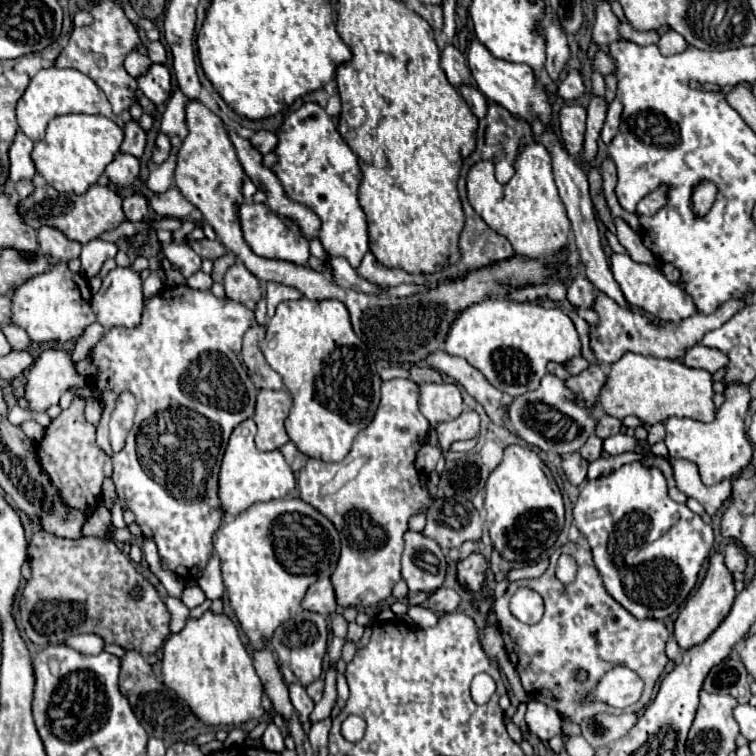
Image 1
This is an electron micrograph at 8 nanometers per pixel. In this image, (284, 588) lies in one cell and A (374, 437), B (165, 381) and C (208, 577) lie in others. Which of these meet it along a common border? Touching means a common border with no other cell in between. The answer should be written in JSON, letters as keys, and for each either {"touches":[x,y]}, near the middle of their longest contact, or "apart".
{"A":{"touches":[332,525]},"B":{"touches":[215,534]},"C":{"touches":[220,571]}}

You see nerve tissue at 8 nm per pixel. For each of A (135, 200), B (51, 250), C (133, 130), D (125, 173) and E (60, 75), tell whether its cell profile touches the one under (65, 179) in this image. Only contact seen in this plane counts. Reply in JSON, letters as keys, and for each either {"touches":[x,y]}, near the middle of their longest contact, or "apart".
{"A":"apart","B":"apart","C":{"touches":[122,140]},"D":{"touches":[111,161]},"E":{"touches":[64,114]}}

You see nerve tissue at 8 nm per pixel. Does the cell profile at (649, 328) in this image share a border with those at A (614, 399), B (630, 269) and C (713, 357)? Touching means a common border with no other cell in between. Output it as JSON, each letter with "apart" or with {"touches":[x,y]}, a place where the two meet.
{"A":{"touches":[644,355]},"B":{"touches":[662,319]},"C":{"touches":[688,349]}}

